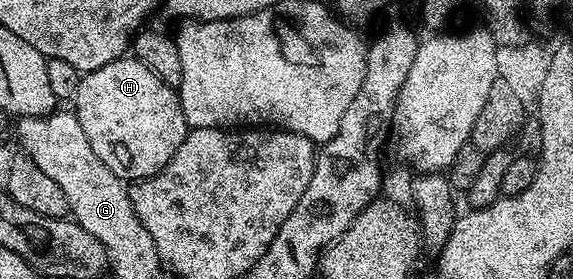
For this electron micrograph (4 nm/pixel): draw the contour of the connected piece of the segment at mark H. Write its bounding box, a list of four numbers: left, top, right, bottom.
[72,56,188,184]

